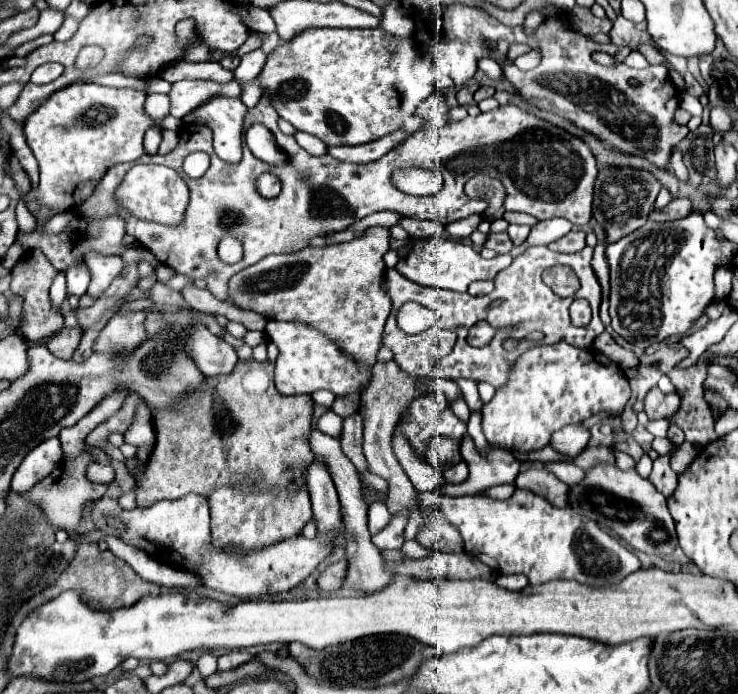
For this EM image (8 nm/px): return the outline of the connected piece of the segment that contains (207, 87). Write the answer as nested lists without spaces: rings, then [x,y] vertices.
[[[233,78],[231,82],[217,84],[211,80],[183,80],[175,82],[173,90],[169,94],[171,98],[171,114],[175,118],[185,118],[195,108],[203,106],[215,96],[229,96],[229,98],[241,98],[241,84]]]

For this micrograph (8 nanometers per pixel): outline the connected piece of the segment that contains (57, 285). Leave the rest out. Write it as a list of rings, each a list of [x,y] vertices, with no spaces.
[[[57,272],[53,284],[51,284],[51,300],[53,300],[53,306],[59,308],[61,302],[65,300],[67,296],[67,286],[65,286],[65,272]]]

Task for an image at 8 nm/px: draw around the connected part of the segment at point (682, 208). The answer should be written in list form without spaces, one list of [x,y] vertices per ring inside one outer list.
[[[677,198],[673,202],[669,202],[667,206],[663,208],[655,208],[651,210],[651,220],[657,220],[657,222],[667,222],[667,220],[677,220],[677,218],[683,218],[687,214],[691,214],[691,200],[689,198]]]

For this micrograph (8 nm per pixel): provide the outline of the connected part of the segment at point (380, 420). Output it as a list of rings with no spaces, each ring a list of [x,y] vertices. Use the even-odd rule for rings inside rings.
[[[395,360],[391,362],[377,362],[371,370],[371,382],[369,382],[369,392],[361,394],[361,414],[365,418],[365,428],[363,428],[363,452],[365,458],[369,462],[369,470],[381,478],[385,478],[389,482],[389,502],[387,508],[391,510],[391,514],[407,514],[409,516],[409,508],[419,506],[415,496],[415,488],[411,486],[409,478],[405,476],[403,468],[399,466],[393,448],[391,448],[391,436],[393,430],[399,422],[399,416],[407,410],[407,406],[417,398],[415,394],[427,394],[431,390],[437,390],[441,394],[445,394],[451,400],[451,390],[453,386],[457,386],[453,380],[445,380],[445,378],[431,378],[431,380],[419,380],[419,392],[413,392],[413,378],[405,372],[401,372],[401,368],[397,366]]]

